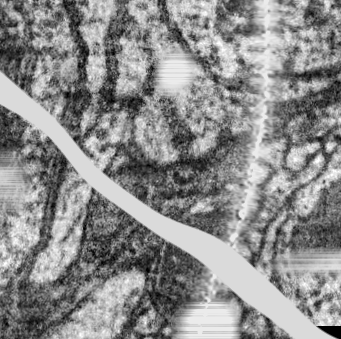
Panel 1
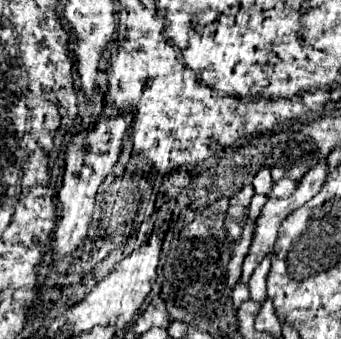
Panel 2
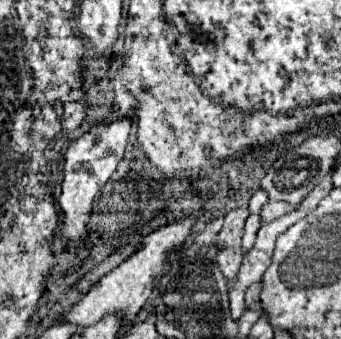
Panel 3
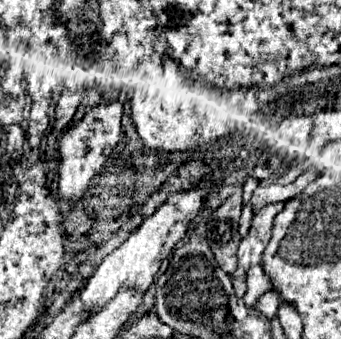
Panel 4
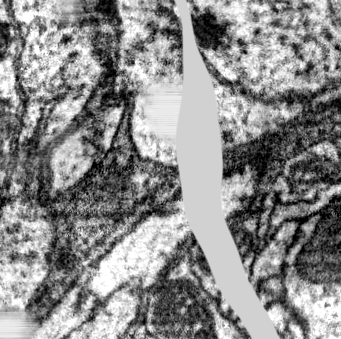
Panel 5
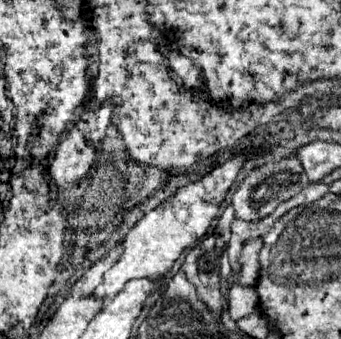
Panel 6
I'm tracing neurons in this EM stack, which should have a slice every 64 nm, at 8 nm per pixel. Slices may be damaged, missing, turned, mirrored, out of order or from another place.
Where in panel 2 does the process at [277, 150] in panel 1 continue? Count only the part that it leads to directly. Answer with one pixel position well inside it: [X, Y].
[263, 184]

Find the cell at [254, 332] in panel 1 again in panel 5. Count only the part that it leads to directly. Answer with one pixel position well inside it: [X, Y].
[277, 315]

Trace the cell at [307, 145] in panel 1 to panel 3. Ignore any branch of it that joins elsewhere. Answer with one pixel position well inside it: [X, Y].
[272, 211]

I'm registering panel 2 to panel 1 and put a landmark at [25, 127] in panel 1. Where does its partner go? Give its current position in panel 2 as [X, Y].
[31, 127]

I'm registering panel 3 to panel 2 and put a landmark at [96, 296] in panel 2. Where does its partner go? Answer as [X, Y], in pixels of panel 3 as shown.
[91, 306]

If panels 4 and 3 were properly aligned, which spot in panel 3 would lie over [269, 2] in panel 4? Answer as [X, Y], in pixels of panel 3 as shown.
[294, 24]

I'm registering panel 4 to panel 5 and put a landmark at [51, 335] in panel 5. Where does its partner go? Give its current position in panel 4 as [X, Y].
[68, 324]

